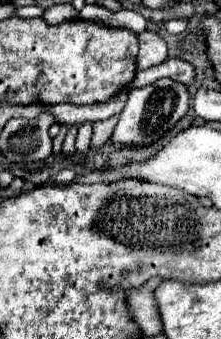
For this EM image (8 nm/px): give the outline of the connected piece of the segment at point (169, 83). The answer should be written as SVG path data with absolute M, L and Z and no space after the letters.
M159 79L139 89L127 89L127 103L119 115L119 123L113 129L111 143L115 149L121 147L147 147L165 137L181 117L185 117L189 107L189 93L185 85L173 79Z

